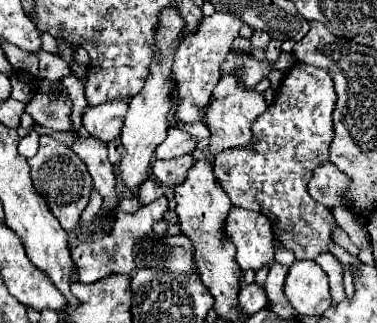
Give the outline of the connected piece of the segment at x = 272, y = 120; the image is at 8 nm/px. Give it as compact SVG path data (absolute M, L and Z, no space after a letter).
M296 63L286 79L282 81L276 103L266 109L266 113L256 119L252 125L256 143L250 149L230 149L228 153L220 153L214 159L214 175L220 181L222 189L228 193L228 199L234 207L244 207L252 211L272 211L276 215L274 233L276 241L290 249L296 259L314 259L318 253L326 253L332 243L330 231L336 225L332 211L318 201L308 197L308 181L312 177L312 169L320 165L320 161L328 161L328 141L332 141L332 109L336 103L336 91L332 77L318 67Z

